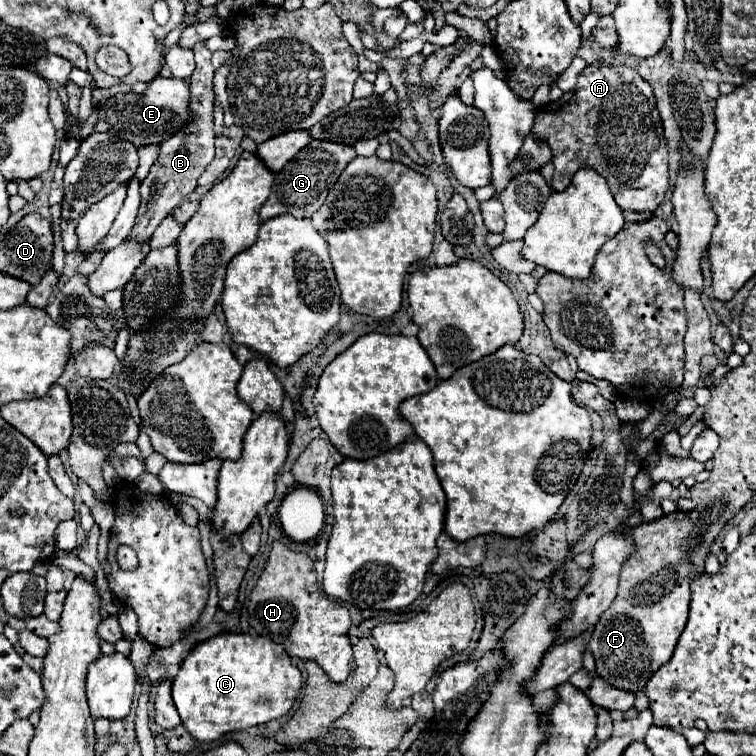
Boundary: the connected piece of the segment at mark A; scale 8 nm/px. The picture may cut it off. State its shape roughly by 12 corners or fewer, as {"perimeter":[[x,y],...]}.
{"perimeter":[[586,66],[538,110],[554,190],[580,156],[622,210],[654,212],[668,148],[650,84]]}

